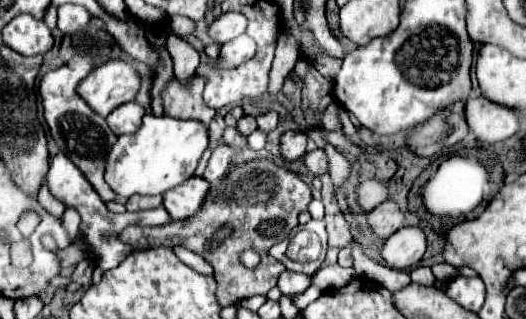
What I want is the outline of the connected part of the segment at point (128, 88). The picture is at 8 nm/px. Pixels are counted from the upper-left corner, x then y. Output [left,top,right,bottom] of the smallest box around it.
[77,59,141,117]

